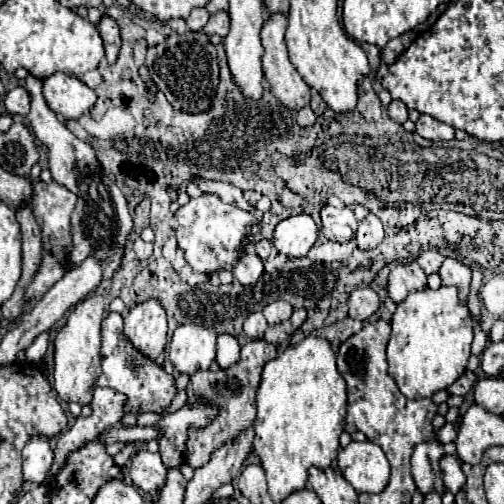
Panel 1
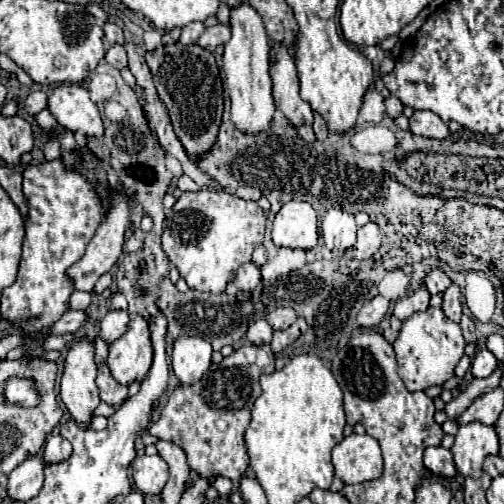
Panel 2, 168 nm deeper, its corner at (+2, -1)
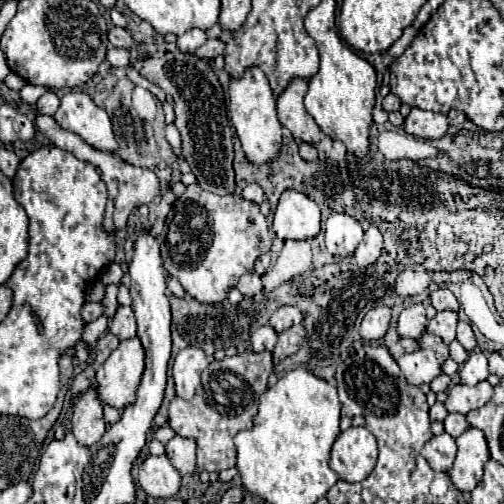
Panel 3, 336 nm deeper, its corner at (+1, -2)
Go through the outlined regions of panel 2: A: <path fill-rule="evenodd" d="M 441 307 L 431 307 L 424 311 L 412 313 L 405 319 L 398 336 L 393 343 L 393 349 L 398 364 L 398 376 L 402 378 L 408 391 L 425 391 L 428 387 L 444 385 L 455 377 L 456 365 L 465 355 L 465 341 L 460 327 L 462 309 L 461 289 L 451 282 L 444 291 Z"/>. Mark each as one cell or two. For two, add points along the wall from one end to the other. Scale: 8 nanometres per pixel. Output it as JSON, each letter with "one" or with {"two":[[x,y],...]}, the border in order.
{"A":{"two":[[441,307],[443,313],[449,319],[458,323]]}}

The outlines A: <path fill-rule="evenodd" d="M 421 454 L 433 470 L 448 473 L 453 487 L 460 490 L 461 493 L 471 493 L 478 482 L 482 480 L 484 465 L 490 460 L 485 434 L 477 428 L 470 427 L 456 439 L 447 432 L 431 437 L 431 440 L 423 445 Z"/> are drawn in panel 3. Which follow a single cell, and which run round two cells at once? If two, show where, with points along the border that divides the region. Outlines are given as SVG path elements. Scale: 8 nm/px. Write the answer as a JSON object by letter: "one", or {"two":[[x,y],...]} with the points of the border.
{"A":{"two":[[456,439],[457,451],[448,472]]}}

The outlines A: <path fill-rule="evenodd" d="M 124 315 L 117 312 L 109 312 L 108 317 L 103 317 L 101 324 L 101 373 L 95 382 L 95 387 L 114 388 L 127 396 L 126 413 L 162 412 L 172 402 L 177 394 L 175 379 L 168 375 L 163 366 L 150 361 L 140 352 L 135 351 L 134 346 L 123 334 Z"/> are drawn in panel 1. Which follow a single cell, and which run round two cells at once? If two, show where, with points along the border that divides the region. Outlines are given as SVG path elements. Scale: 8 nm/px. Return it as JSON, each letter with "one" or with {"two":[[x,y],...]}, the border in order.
{"A":"one"}

